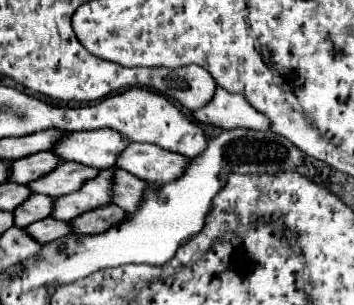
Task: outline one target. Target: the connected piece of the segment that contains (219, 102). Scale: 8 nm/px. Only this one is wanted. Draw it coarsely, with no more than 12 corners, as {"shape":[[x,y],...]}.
{"shape":[[216,88],[198,122],[232,130],[268,130],[270,120],[242,94]]}

